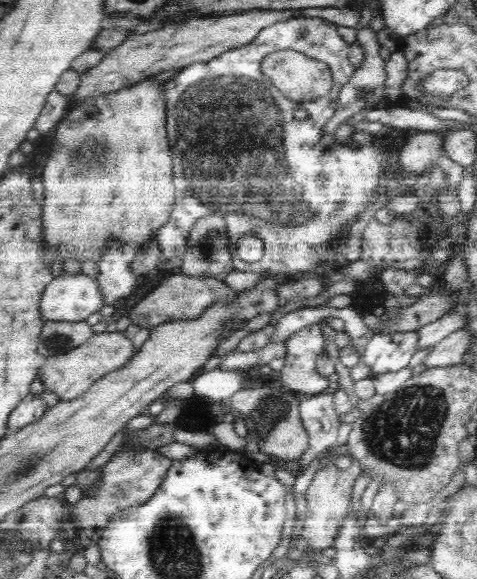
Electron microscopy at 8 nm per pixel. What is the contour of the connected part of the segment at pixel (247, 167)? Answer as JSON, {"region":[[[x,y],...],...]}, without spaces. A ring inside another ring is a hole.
{"region":[[[303,16],[292,18],[260,30],[250,44],[227,49],[213,60],[182,68],[166,82],[166,130],[173,157],[175,200],[168,220],[154,236],[164,256],[184,256],[188,230],[206,212],[216,212],[226,220],[233,251],[238,240],[244,236],[254,236],[264,243],[264,254],[258,262],[234,260],[234,269],[252,271],[258,275],[300,273],[300,277],[304,277],[312,272],[327,270],[330,266],[336,268],[340,262],[344,264],[342,250],[338,251],[334,242],[346,244],[351,225],[372,208],[377,198],[382,168],[376,148],[351,149],[345,143],[336,143],[334,132],[323,132],[324,125],[338,107],[342,86],[350,82],[350,77],[357,70],[350,58],[351,45],[338,33],[338,26],[326,20]],[[280,50],[296,50],[322,60],[331,71],[333,86],[329,94],[302,104],[302,108],[307,110],[306,122],[296,121],[293,110],[299,105],[284,99],[260,69],[268,53]]]}

